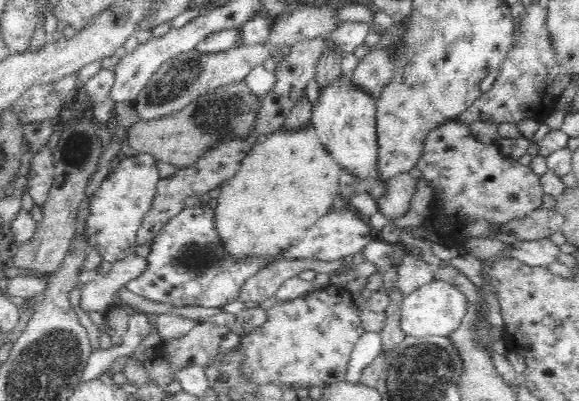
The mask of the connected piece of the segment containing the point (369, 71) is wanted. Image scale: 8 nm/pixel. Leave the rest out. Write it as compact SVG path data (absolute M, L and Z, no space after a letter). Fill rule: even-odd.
M384 48L369 51L362 61L358 62L349 79L355 89L366 93L374 101L382 93L387 81L390 81L393 72L388 51Z

